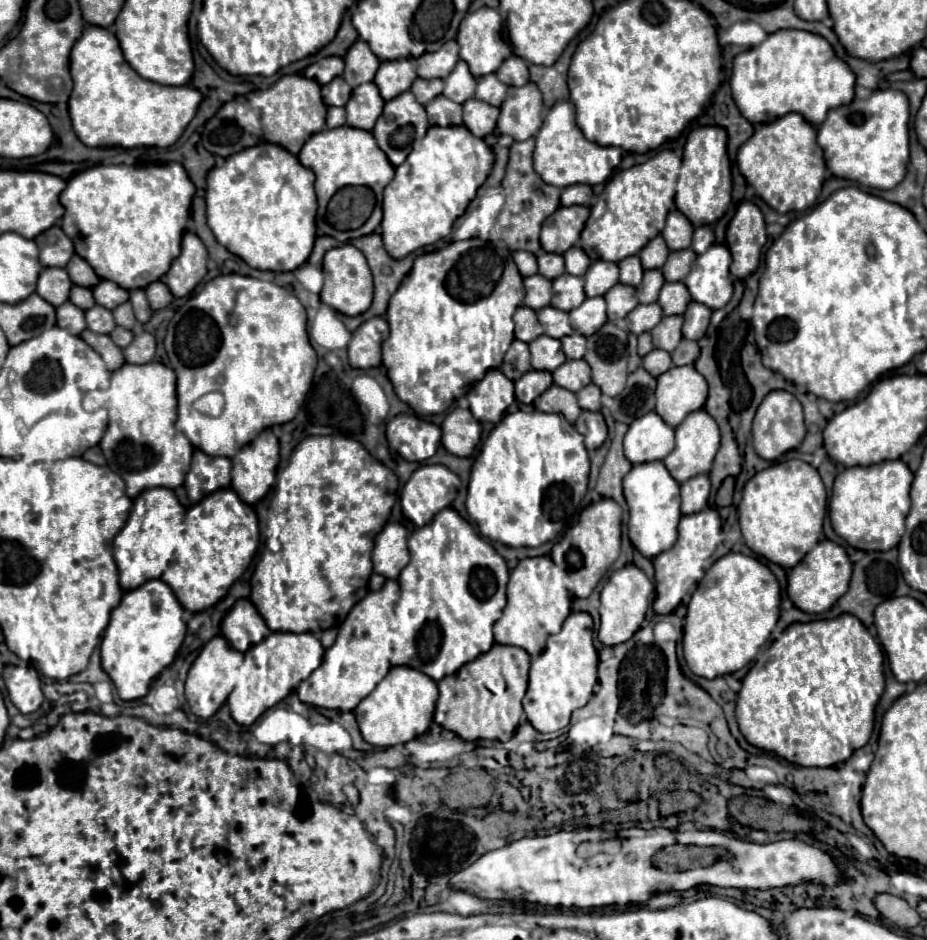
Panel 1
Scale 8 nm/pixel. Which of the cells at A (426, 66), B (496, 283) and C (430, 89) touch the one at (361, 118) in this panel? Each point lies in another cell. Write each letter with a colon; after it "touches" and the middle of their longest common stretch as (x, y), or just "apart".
A: apart
B: apart
C: apart

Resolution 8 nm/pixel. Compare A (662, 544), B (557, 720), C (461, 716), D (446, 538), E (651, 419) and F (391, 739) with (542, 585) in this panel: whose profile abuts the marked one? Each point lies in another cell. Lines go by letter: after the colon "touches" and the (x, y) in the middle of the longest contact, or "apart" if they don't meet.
A: apart
B: touches (551, 635)
C: touches (516, 646)
D: touches (502, 610)
E: apart
F: apart

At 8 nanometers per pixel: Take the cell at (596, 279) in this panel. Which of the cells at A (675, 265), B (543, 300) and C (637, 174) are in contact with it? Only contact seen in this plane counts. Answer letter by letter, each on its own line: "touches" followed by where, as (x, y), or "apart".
A: apart
B: apart
C: touches (605, 260)

